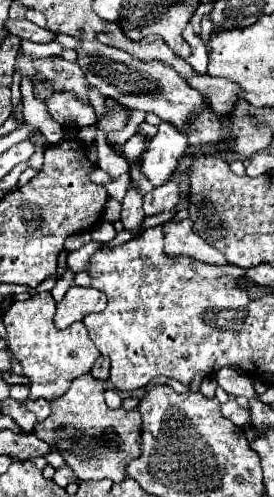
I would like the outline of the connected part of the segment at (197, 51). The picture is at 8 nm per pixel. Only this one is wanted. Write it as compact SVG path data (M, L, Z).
M188 23L188 27L184 29L184 35L182 35L186 41L188 41L188 45L192 47L192 53L190 53L190 57L186 59L188 63L190 63L190 67L194 69L194 73L200 73L200 75L206 75L206 65L208 65L208 51L206 51L206 45L204 45L204 41L194 33L194 29L190 27L190 23Z

